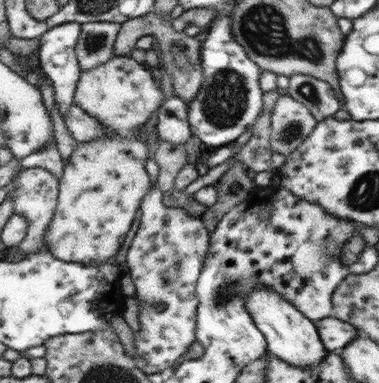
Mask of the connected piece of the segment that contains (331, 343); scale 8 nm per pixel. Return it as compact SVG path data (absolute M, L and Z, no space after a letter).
M326 317L314 322L324 348L329 351L340 351L358 337L356 326L338 318Z

